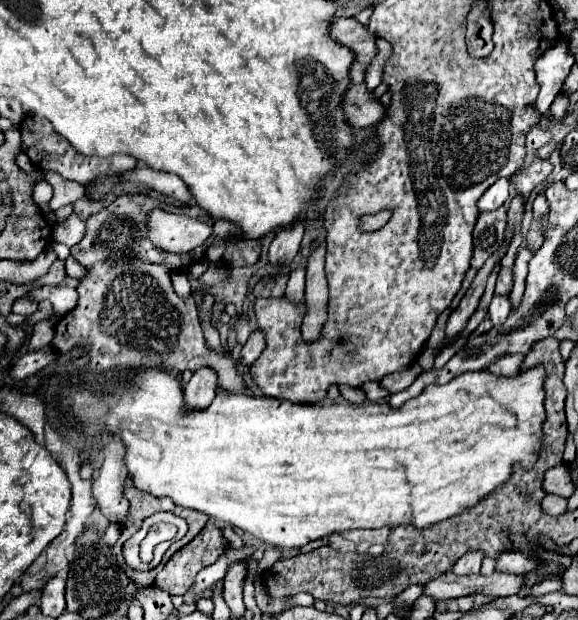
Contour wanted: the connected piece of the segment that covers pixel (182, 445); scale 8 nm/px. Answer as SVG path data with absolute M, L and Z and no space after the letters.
M536 366L532 370L520 372L512 378L494 376L488 370L482 372L466 372L462 376L456 376L450 380L450 384L444 386L428 386L420 396L408 400L400 408L392 408L388 402L376 404L376 402L364 402L360 406L354 404L332 404L332 406L318 406L318 404L292 404L286 400L276 400L268 396L248 396L248 394L228 394L218 392L212 404L206 410L190 410L184 402L184 386L178 376L166 370L136 370L128 376L120 376L120 382L110 386L106 392L94 392L88 388L82 388L78 382L64 382L60 394L56 412L58 416L72 428L80 428L82 436L86 438L102 438L102 436L118 436L126 448L124 462L128 468L128 476L132 478L134 486L142 492L148 492L156 498L172 498L176 506L192 508L198 512L204 512L216 520L224 520L230 526L242 528L250 534L254 534L258 540L278 546L278 548L300 548L308 544L310 540L324 538L334 532L346 532L354 528L382 528L382 526L398 526L398 524L410 524L416 528L428 528L436 522L442 522L454 514L464 512L466 508L472 508L480 498L490 494L496 486L504 484L512 476L512 466L522 464L522 468L532 468L538 458L538 448L542 440L542 422L544 422L544 368Z

